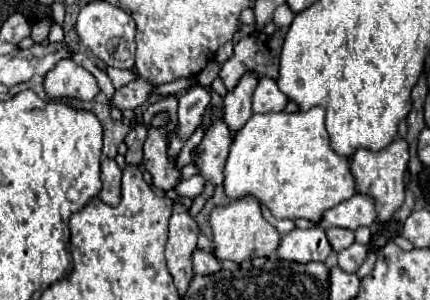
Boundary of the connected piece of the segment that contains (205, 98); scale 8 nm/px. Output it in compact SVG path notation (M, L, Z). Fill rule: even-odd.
M195 84L179 98L179 128L175 134L169 136L169 156L175 158L185 140L195 132L195 128L201 124L205 110L211 104L211 94L205 86Z

